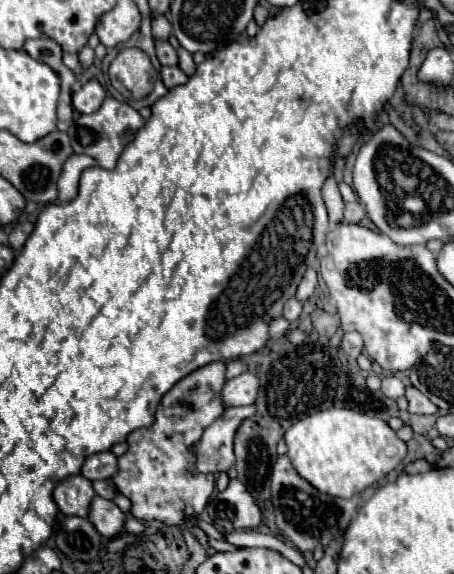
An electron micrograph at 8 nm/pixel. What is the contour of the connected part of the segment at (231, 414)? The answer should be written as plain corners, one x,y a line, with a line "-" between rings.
255,406
227,408
221,418
203,430
201,442
193,446
195,464
193,474
221,474
235,466
233,436
237,426
255,414

